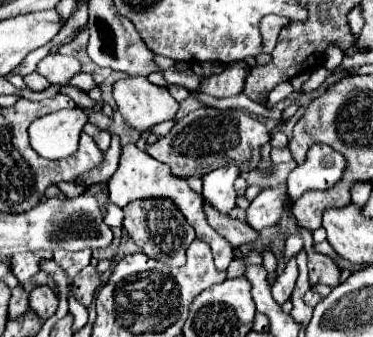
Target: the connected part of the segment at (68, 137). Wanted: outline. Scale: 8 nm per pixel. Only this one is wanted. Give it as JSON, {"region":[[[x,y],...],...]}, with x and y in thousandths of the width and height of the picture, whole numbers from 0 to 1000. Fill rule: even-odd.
{"region":[[[214,320],[123,338],[80,368],[80,433],[113,469],[182,469],[209,445],[209,409],[231,356],[236,344]]]}

